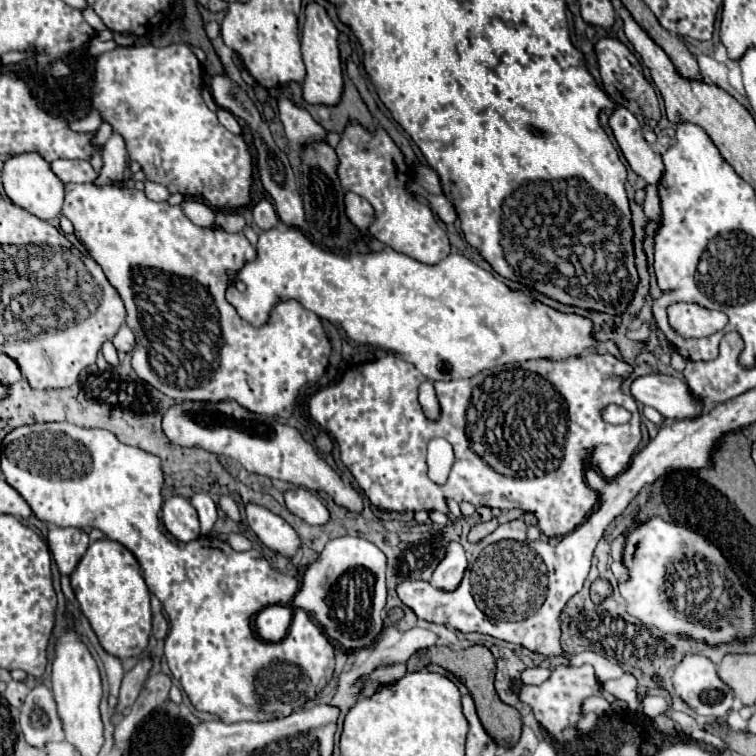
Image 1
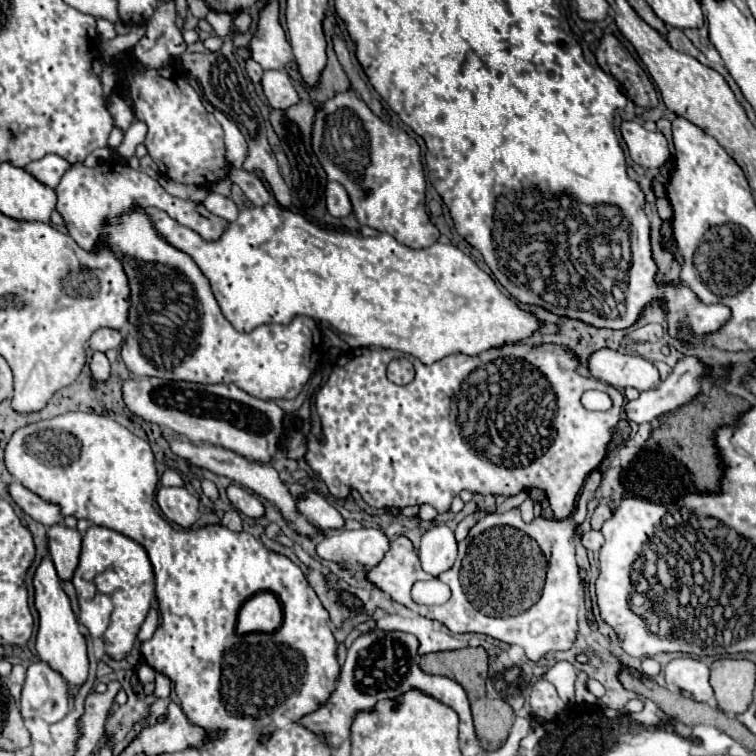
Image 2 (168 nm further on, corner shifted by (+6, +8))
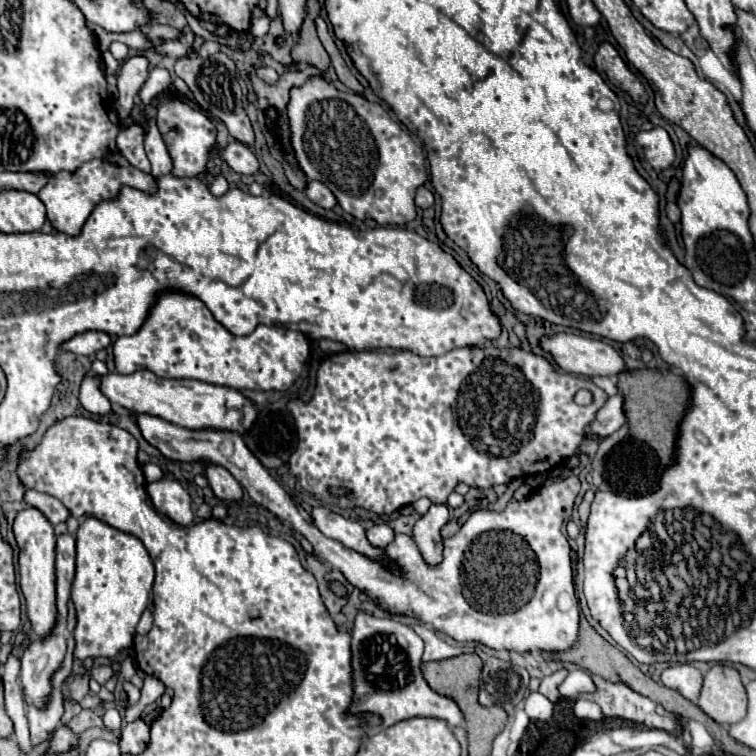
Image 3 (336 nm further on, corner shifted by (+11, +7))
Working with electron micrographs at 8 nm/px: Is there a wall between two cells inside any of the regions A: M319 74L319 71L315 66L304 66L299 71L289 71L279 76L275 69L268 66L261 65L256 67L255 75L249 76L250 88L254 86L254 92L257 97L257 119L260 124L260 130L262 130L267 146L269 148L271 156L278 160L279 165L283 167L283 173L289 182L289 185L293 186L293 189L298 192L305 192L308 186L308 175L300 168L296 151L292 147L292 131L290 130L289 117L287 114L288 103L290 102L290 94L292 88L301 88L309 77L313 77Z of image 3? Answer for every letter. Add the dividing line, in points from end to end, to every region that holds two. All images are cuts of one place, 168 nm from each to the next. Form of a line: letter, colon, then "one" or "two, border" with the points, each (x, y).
A: two, border (255, 75), (269, 85), (273, 85), (280, 76)

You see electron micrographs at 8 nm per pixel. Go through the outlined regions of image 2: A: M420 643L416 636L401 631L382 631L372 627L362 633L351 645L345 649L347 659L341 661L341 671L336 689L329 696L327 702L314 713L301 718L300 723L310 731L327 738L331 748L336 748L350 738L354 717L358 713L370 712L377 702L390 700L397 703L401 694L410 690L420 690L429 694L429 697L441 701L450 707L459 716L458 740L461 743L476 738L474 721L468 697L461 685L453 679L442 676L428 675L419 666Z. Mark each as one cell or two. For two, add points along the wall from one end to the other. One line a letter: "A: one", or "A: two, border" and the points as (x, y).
A: one

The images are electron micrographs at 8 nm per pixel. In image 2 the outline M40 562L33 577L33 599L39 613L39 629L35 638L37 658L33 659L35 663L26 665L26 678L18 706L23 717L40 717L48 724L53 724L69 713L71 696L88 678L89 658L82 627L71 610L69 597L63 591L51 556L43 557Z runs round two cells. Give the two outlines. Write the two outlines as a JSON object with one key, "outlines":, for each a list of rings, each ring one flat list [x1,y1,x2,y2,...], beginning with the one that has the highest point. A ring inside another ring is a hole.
{"outlines":[[[51,556,43,557,40,562,33,577,34,605,39,613,39,629,35,638,36,656,61,673,70,685,70,692,75,693,88,678,89,658,86,640,78,618,71,610,69,597,63,591,62,581]],[[40,658,27,663,26,678,20,695,20,713,25,718,40,717,48,724,57,723,69,713,70,685,61,673]]]}

